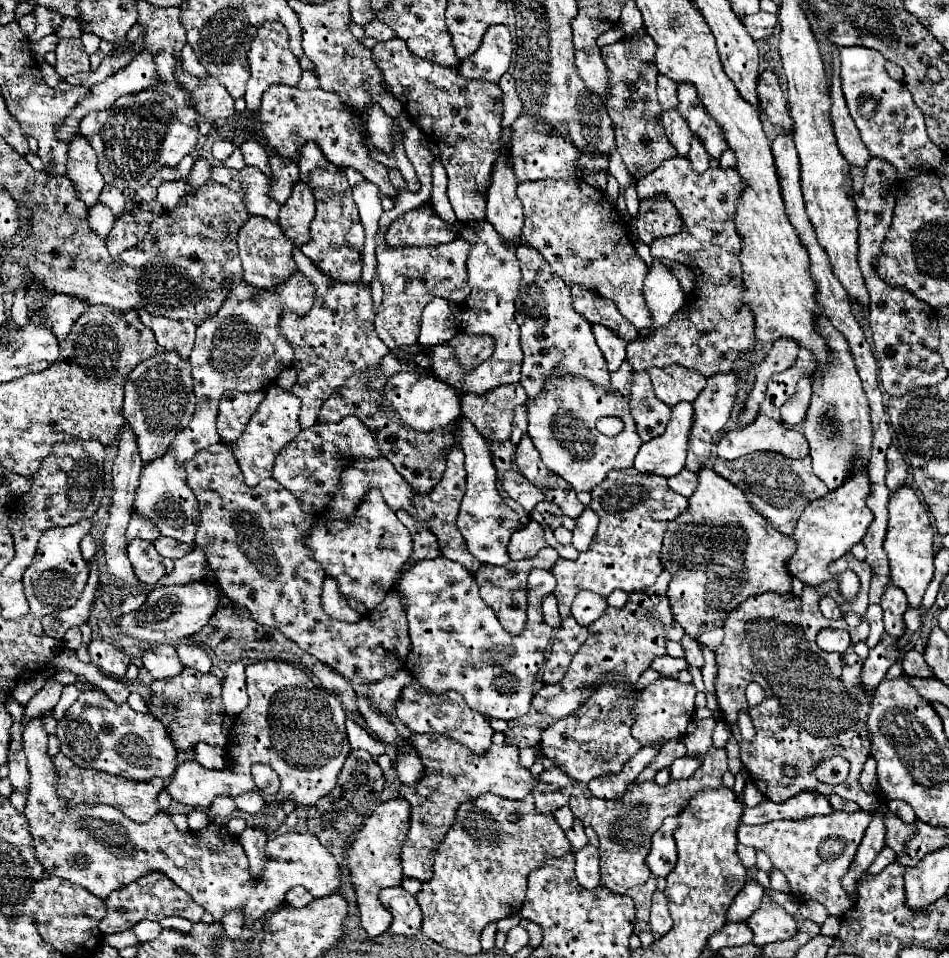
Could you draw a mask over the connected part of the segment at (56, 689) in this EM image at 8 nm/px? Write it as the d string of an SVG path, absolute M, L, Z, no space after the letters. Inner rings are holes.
M69 670L57 672L55 678L49 680L49 682L29 700L29 704L25 706L25 714L23 714L21 724L25 726L25 724L29 724L33 718L45 714L49 708L55 708L57 702L59 702L59 696L61 696L61 688L63 688L65 684L75 682L75 678L77 678L77 676L75 676L73 672L69 672Z

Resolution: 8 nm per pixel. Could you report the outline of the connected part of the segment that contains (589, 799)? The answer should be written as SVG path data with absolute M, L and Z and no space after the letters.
M709 748L703 760L703 766L693 774L693 778L681 782L669 782L667 786L657 786L655 782L645 782L639 786L631 786L621 798L601 800L591 794L587 784L577 782L573 788L569 808L583 822L583 826L591 826L601 844L601 884L613 894L625 894L633 886L641 886L649 878L647 856L651 850L651 836L661 826L667 816L677 816L687 804L689 798L699 794L705 788L717 789L721 786L721 778L727 770L727 752L725 748Z

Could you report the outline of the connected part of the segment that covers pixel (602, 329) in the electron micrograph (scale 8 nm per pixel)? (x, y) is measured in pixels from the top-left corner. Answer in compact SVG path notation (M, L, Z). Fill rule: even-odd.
M593 324L593 334L595 334L595 340L597 340L597 346L601 348L601 352L607 360L607 368L611 372L619 370L619 366L625 360L627 342L621 340L617 334L613 334L613 330L609 330L607 326L599 326L599 324Z

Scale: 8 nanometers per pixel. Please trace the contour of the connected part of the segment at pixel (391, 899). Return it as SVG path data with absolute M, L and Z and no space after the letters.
M385 888L379 894L385 908L393 914L393 924L389 928L391 934L415 936L421 928L421 908L417 900L405 892L403 888Z

